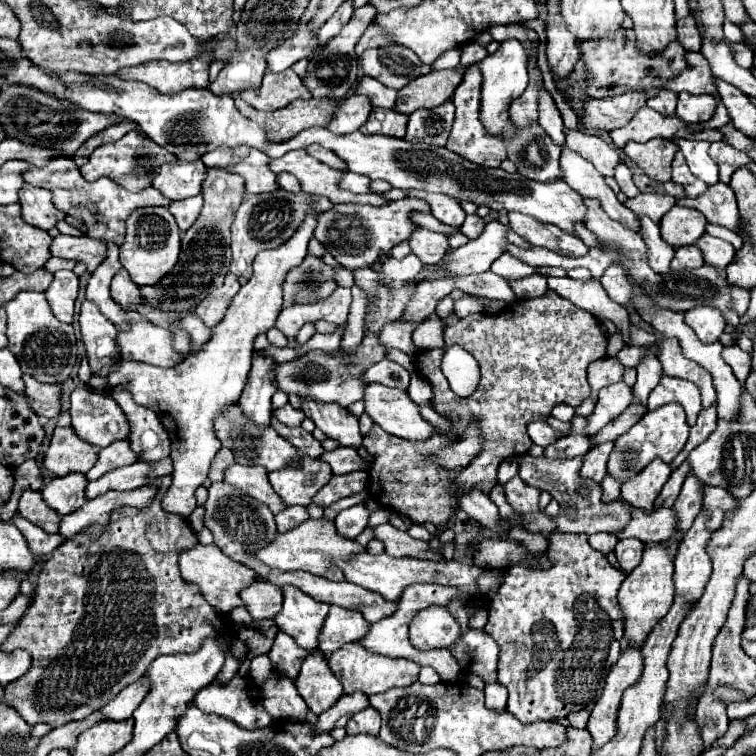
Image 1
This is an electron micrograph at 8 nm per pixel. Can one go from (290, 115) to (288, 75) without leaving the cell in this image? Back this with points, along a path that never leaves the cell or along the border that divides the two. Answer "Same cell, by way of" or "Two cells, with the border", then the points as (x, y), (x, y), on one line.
Two cells, with the border (240, 93), (241, 98), (249, 106), (265, 112), (279, 110), (279, 108), (284, 108), (298, 99), (310, 100), (312, 97)

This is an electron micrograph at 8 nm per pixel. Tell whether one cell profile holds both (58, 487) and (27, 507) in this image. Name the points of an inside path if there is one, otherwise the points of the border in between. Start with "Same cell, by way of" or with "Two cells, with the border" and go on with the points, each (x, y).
Two cells, with the border (40, 491), (40, 493), (43, 495), (43, 500), (52, 509), (55, 509), (60, 514), (60, 517)

